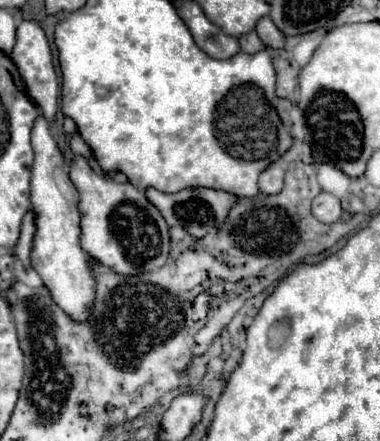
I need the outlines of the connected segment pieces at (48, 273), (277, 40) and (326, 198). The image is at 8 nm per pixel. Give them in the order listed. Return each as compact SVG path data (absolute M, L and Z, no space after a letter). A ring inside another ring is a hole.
M39 115L33 123L31 145L35 151L31 169L31 211L35 213L31 265L53 293L53 301L57 301L57 305L75 321L85 321L85 317L89 317L85 307L93 305L93 275L89 273L89 255L79 245L81 217L77 209L77 189L65 171L63 155L51 137L45 115Z
M261 17L255 25L255 31L259 35L259 39L267 45L267 47L283 47L285 45L285 35L273 25L273 21L269 17Z
M319 193L313 199L313 215L321 223L335 223L341 217L341 201L331 193Z

